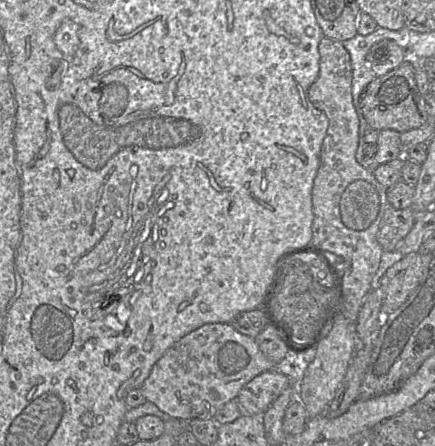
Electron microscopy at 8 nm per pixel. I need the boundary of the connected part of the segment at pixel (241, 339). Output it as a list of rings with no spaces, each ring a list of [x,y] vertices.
[[[208,323],[188,333],[154,364],[140,387],[146,401],[154,403],[171,417],[190,421],[194,418],[213,418],[225,403],[235,400],[240,389],[257,375],[277,368],[259,349],[252,337],[244,335],[227,323]]]

